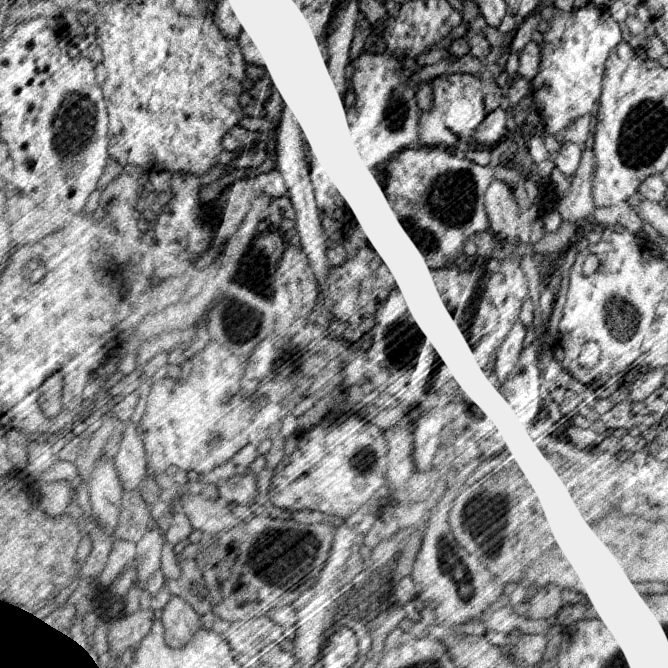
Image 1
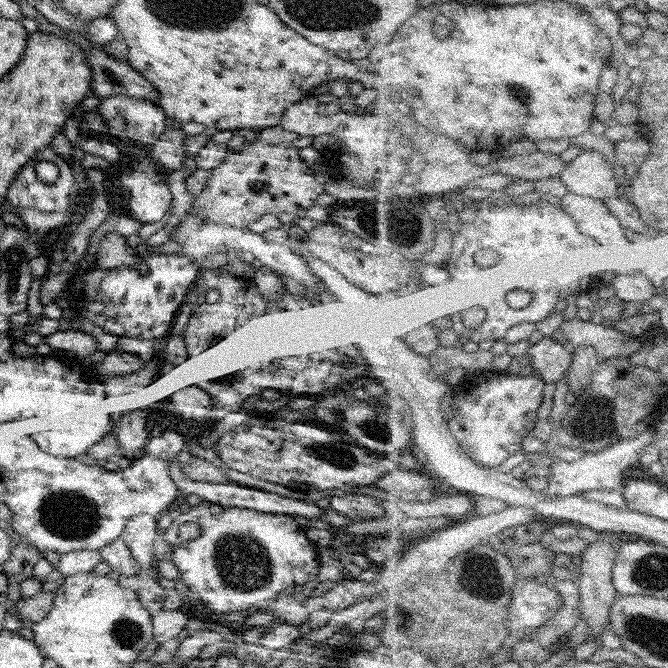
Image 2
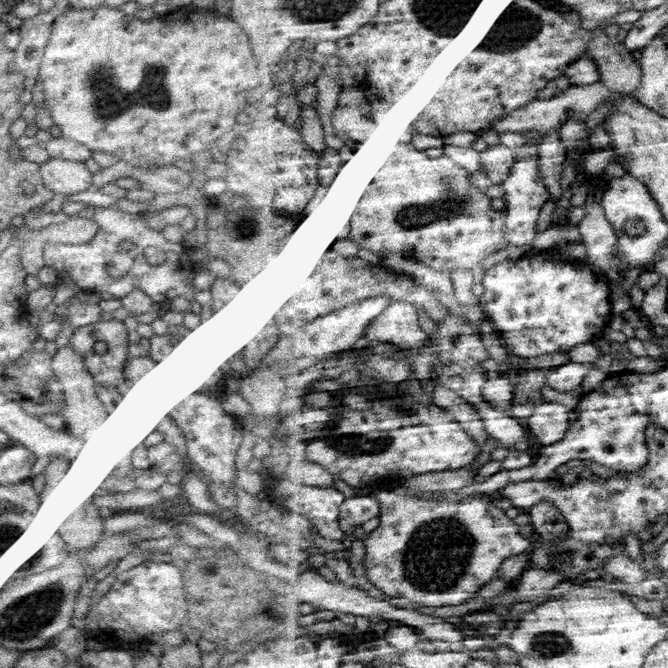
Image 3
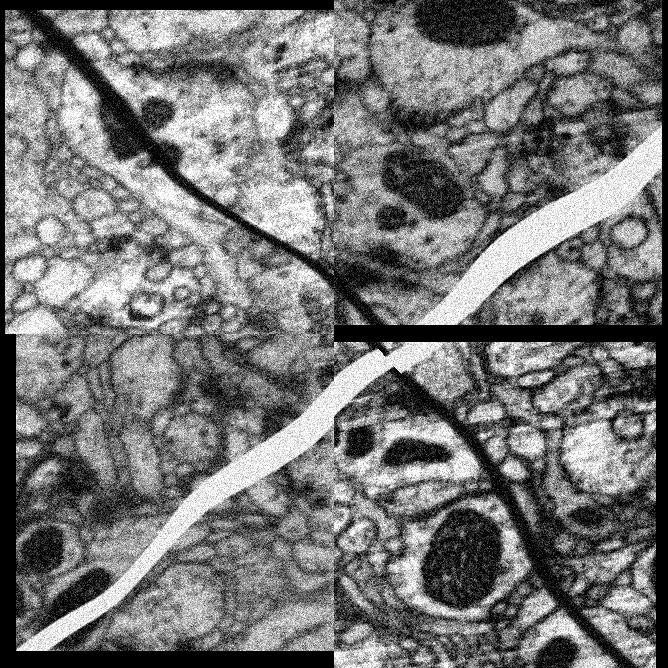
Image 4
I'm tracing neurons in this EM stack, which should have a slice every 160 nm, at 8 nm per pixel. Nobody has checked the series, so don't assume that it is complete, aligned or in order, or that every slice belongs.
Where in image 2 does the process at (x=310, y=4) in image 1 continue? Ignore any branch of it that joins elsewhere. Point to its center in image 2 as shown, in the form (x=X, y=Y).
(x=141, y=121)

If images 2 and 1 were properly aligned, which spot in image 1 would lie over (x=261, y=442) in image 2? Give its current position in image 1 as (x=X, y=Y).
(x=500, y=266)

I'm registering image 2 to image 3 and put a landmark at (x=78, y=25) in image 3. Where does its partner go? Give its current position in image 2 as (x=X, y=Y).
(x=577, y=10)

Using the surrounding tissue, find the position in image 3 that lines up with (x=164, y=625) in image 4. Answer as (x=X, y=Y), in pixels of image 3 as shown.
(x=124, y=620)

